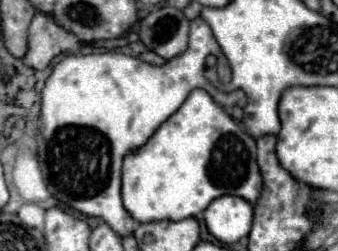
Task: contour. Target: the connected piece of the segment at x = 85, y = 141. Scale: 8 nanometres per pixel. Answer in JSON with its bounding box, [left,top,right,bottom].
[38,18,246,234]

